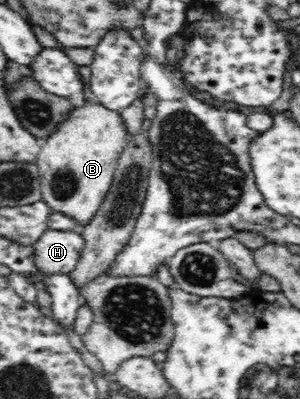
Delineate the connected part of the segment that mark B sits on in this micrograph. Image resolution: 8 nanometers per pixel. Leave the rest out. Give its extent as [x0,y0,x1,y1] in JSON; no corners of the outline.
[36,100,129,227]

